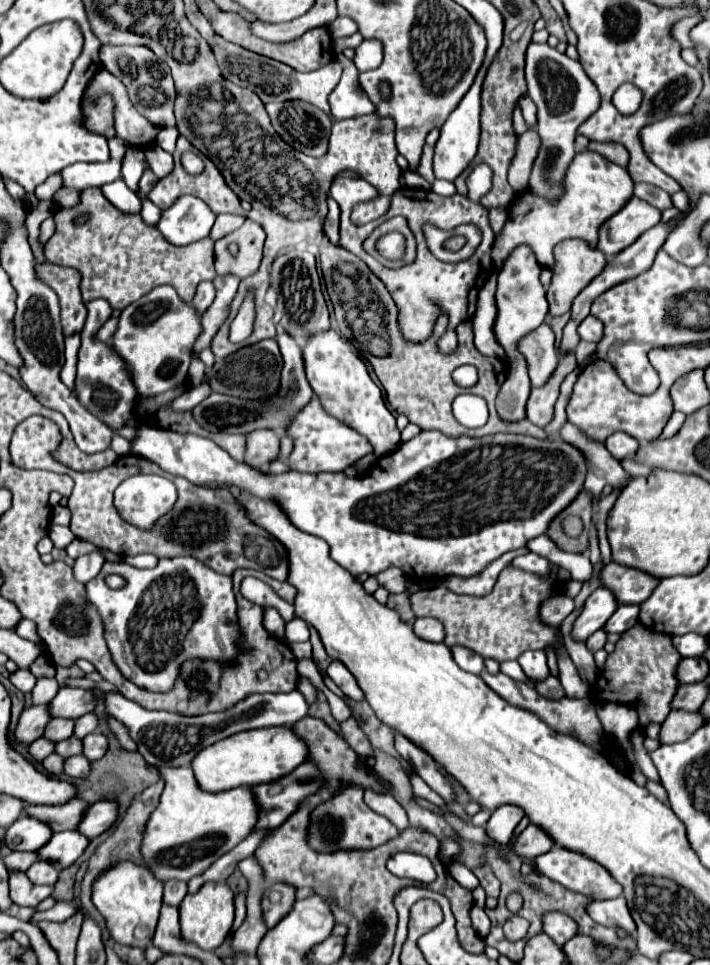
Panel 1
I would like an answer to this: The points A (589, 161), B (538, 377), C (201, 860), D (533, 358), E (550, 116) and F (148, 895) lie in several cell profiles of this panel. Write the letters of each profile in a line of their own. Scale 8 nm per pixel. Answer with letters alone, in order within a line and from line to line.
A
B D
C
E
F

